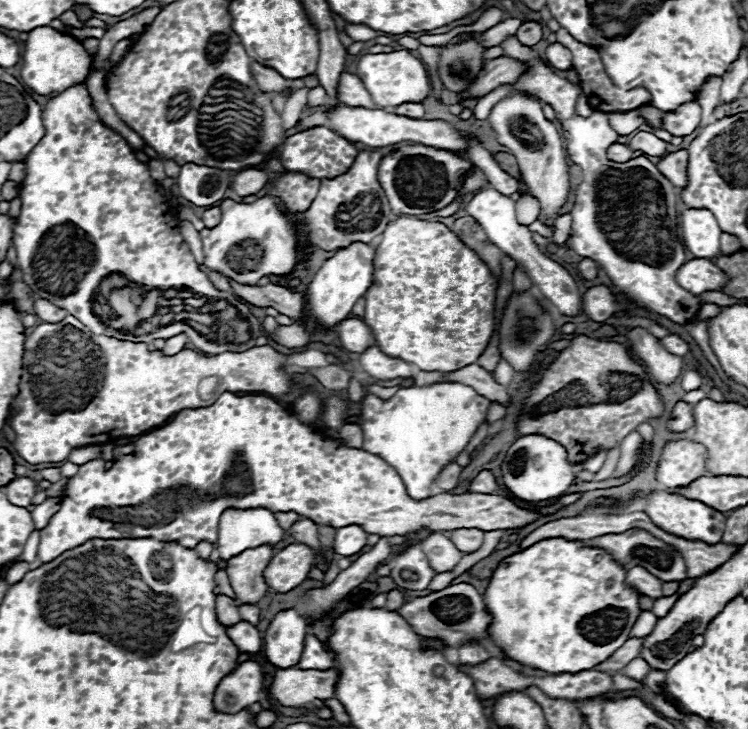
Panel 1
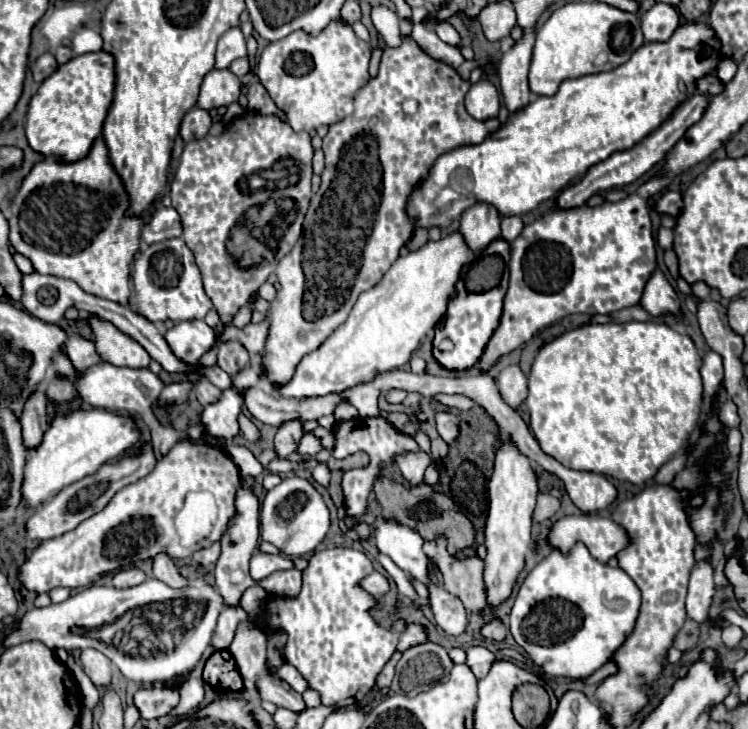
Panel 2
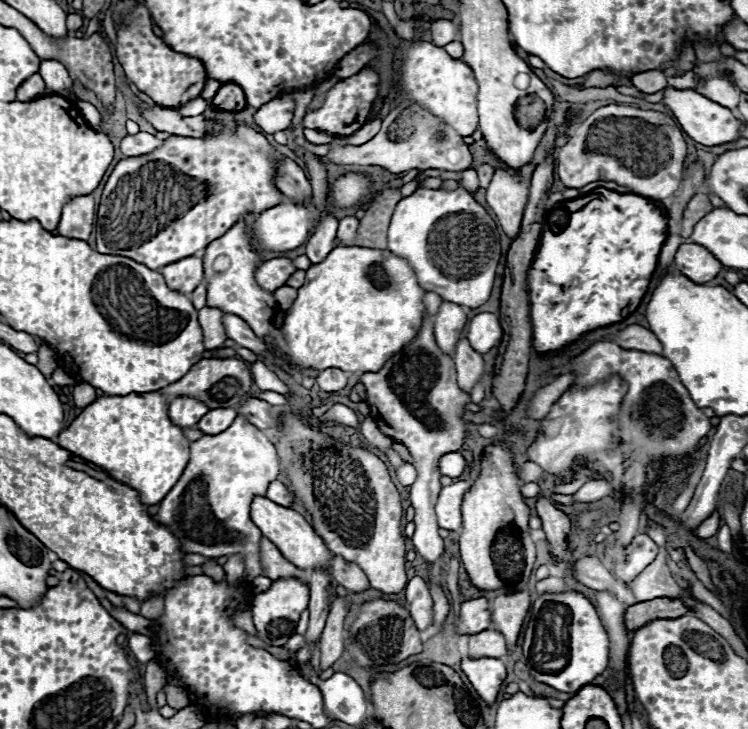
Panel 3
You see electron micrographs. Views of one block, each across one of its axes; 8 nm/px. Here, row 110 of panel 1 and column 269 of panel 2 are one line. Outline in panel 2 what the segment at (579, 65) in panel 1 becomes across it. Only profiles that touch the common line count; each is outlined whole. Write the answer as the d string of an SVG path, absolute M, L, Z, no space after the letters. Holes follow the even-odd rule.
M326 548L316 552L308 568L302 572L304 584L302 592L296 598L280 598L274 596L266 602L266 626L274 630L284 630L288 634L288 644L284 650L286 662L292 664L308 682L310 690L320 694L324 706L350 706L360 702L376 682L376 676L384 668L384 664L392 658L396 650L396 640L402 632L402 622L394 622L390 630L382 628L368 610L374 606L374 596L364 592L358 582L372 572L372 562L368 556L354 548Z

